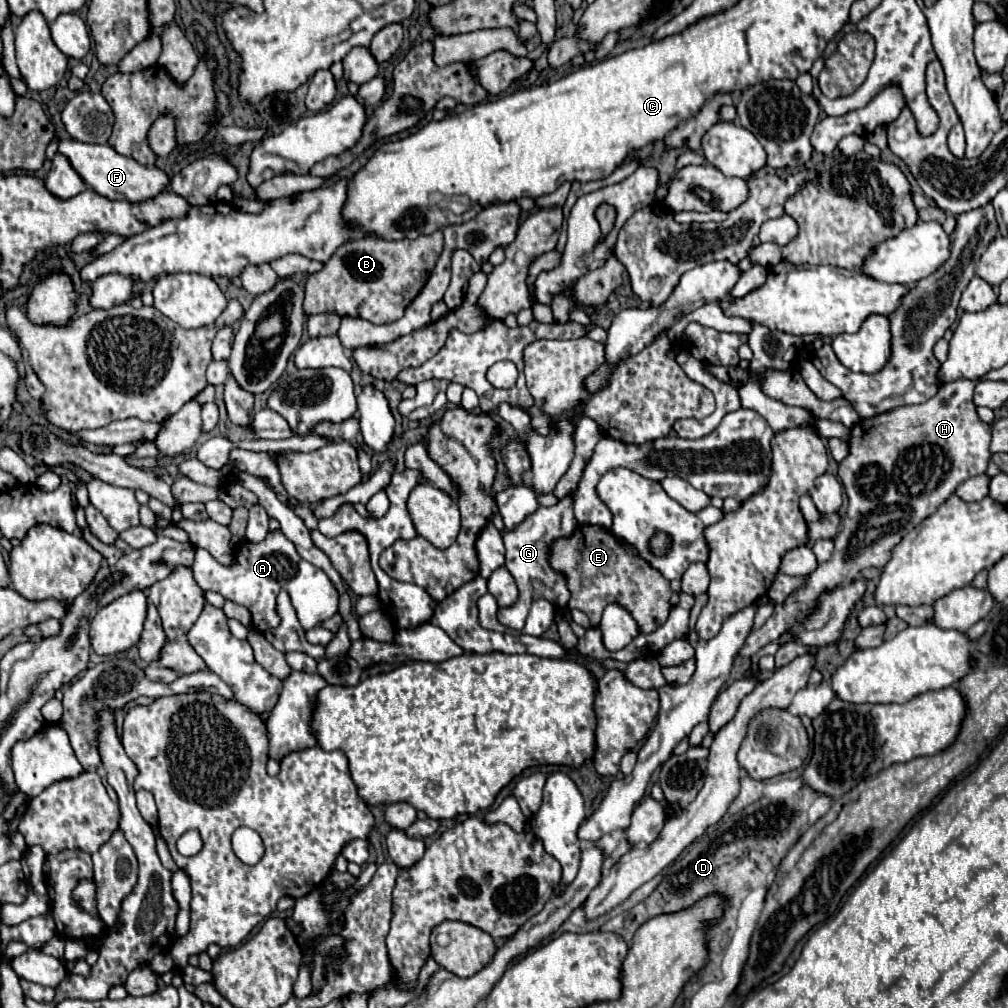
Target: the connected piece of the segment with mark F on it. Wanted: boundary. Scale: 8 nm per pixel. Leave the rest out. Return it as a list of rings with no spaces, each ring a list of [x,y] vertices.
[[[69,138],[69,140],[59,140],[57,152],[71,162],[71,166],[77,170],[77,174],[89,188],[93,188],[97,194],[109,200],[129,200],[129,202],[147,200],[151,196],[157,196],[167,184],[165,172],[161,172],[155,166],[145,168],[133,158],[117,154],[109,144],[83,144],[79,140]]]

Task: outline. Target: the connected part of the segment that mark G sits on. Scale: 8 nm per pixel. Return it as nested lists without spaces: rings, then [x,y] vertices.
[[[565,496],[563,500],[559,500],[557,506],[553,508],[543,508],[539,506],[535,514],[531,514],[519,528],[515,528],[515,532],[507,532],[503,534],[503,542],[505,542],[505,568],[513,574],[517,586],[519,586],[519,598],[517,604],[513,604],[511,608],[499,608],[497,618],[501,624],[513,628],[513,630],[521,630],[529,612],[529,604],[537,598],[545,598],[549,600],[555,608],[563,610],[571,598],[571,592],[567,588],[567,578],[565,574],[557,572],[551,568],[549,564],[549,552],[551,552],[551,544],[559,538],[571,538],[573,532],[577,528],[575,516],[573,516],[573,498]]]

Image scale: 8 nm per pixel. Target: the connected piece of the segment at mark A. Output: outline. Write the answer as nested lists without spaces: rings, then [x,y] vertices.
[[[269,532],[263,544],[247,544],[247,542],[241,544],[241,548],[235,550],[235,558],[231,566],[219,564],[207,550],[197,548],[195,564],[191,568],[197,584],[203,590],[219,592],[227,600],[247,606],[253,614],[255,628],[261,632],[277,628],[281,624],[281,616],[277,614],[277,594],[281,588],[287,588],[291,602],[297,610],[299,622],[305,630],[319,626],[321,622],[325,622],[327,618],[339,612],[339,592],[329,580],[329,576],[317,566],[305,562],[297,554],[295,546],[281,532],[275,534]]]

